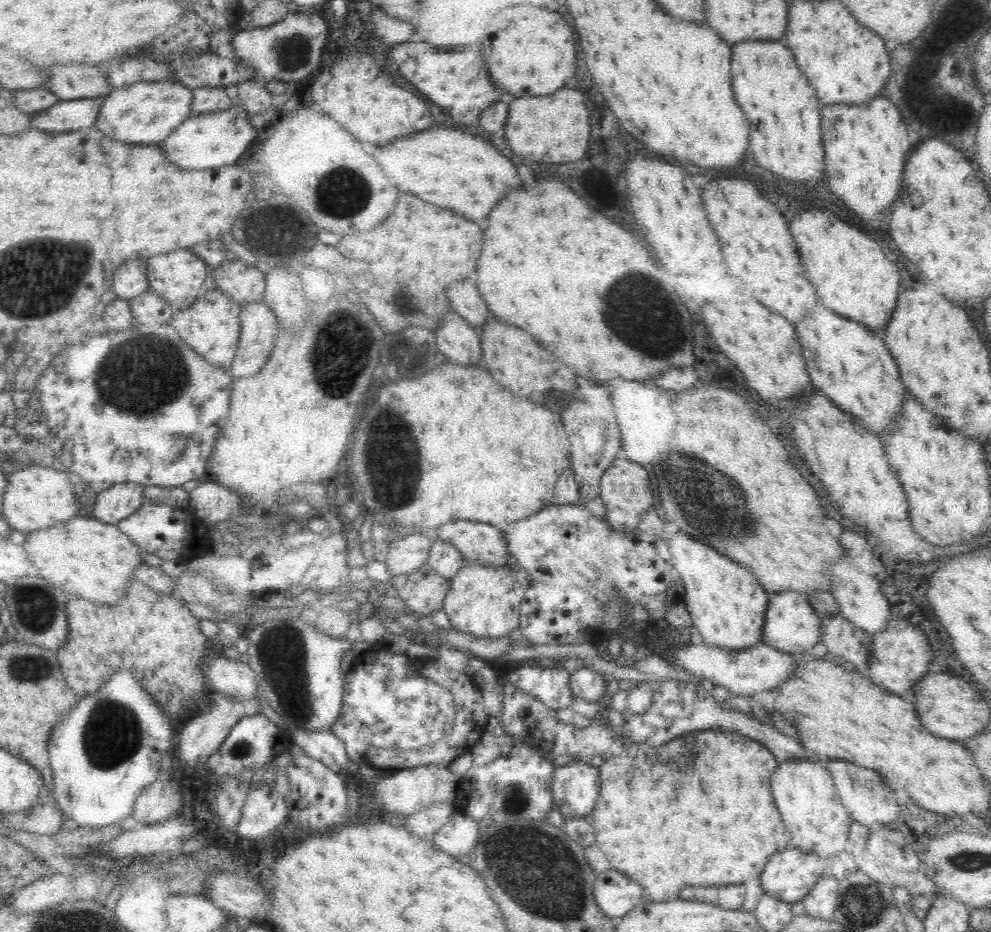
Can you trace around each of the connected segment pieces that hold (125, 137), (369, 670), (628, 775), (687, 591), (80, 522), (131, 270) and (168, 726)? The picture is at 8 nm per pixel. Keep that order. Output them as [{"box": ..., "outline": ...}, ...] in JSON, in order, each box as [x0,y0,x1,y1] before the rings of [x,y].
[{"box":[95,81,192,145],"outline":[[[140,81],[114,89],[105,97],[95,126],[105,136],[132,145],[155,145],[192,116],[192,89],[180,82]]]},{"box":[328,645,456,764],"outline":[[[380,645],[372,649],[378,654],[378,660],[374,658],[348,675],[350,690],[344,693],[339,717],[328,728],[344,741],[348,756],[356,764],[366,762],[362,756],[368,755],[370,750],[421,750],[446,738],[455,723],[456,705],[452,693],[430,679],[416,676],[417,669],[411,665],[402,676],[388,674],[385,647]]]},{"box":[588,733,790,904],"outline":[[[708,733],[702,739],[693,741],[688,748],[690,750],[678,750],[678,754],[670,754],[670,762],[646,762],[646,746],[632,746],[624,748],[624,745],[616,748],[612,754],[597,761],[599,769],[600,792],[594,810],[588,815],[589,823],[595,830],[595,845],[608,857],[612,869],[619,870],[628,875],[632,880],[642,885],[643,904],[651,902],[665,902],[678,899],[678,892],[684,886],[720,886],[720,884],[742,884],[758,874],[762,874],[768,858],[776,852],[788,846],[790,834],[780,820],[777,806],[774,806],[773,794],[770,788],[776,788],[775,780],[784,768],[770,750],[756,740],[737,733]]]},{"box":[666,528,771,652],"outline":[[[671,528],[666,538],[675,565],[678,581],[677,592],[693,620],[692,630],[697,633],[700,641],[705,645],[733,652],[740,652],[762,643],[771,594],[760,584],[759,578],[744,564],[726,557],[720,553],[720,550],[710,547],[708,543],[704,543],[684,531]]]},{"box":[18,512,148,605],"outline":[[[88,512],[27,533],[18,541],[37,566],[39,578],[59,586],[73,599],[102,605],[114,605],[126,594],[129,580],[148,558],[116,524],[102,522]]]},{"box":[111,258,149,299],"outline":[[[135,258],[126,261],[114,274],[111,296],[131,299],[149,290],[147,276],[147,258]]]},{"box":[47,670,176,826],"outline":[[[117,670],[104,686],[100,686],[100,690],[79,698],[78,704],[52,728],[47,746],[53,772],[50,800],[62,810],[72,826],[129,825],[138,796],[160,779],[158,772],[175,756],[176,732],[166,711],[147,692],[145,682],[137,680],[129,670]]]}]

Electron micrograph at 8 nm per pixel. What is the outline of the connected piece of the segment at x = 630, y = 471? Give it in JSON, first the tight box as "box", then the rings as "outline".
{"box":[601,459,658,531],"outline":[[[617,459],[607,468],[604,487],[601,491],[603,504],[607,506],[606,521],[614,529],[634,531],[638,519],[650,507],[658,507],[657,502],[652,502],[652,492],[656,490],[650,486],[654,484],[653,477],[649,474],[647,466],[624,459]]]}

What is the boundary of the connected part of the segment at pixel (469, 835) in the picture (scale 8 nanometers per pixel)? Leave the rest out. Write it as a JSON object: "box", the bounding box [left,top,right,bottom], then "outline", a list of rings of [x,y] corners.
{"box":[429,814,481,858],"outline":[[[453,814],[452,818],[429,839],[442,852],[450,856],[465,858],[468,852],[478,844],[481,828],[480,823],[472,817]]]}

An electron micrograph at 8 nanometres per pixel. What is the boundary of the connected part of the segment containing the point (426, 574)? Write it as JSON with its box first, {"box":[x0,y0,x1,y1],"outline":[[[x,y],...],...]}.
{"box":[391,563,451,619],"outline":[[[431,563],[420,566],[412,574],[393,575],[391,581],[402,602],[417,616],[442,619],[444,598],[450,590],[451,579],[439,575]]]}

